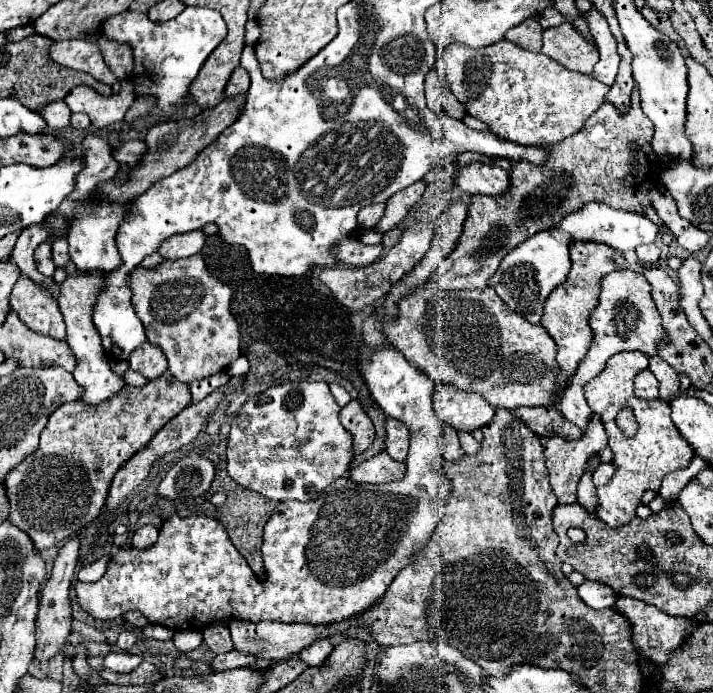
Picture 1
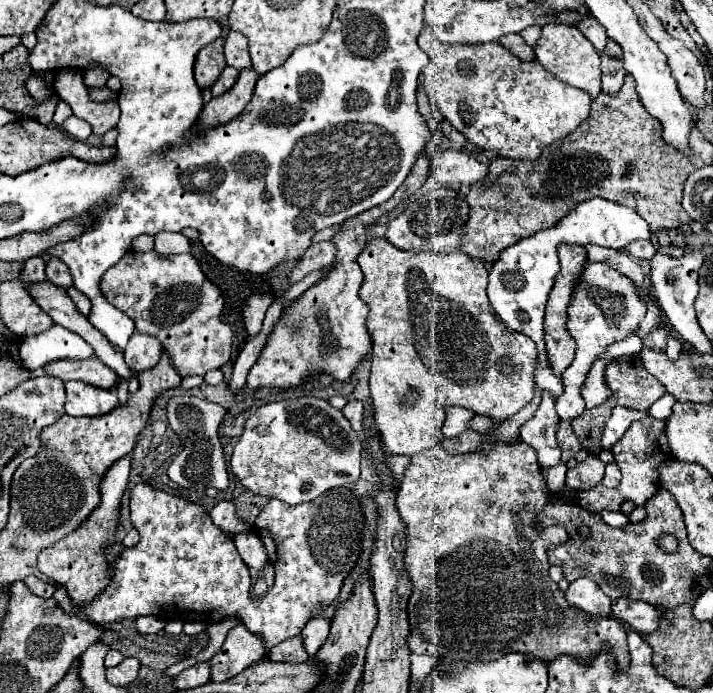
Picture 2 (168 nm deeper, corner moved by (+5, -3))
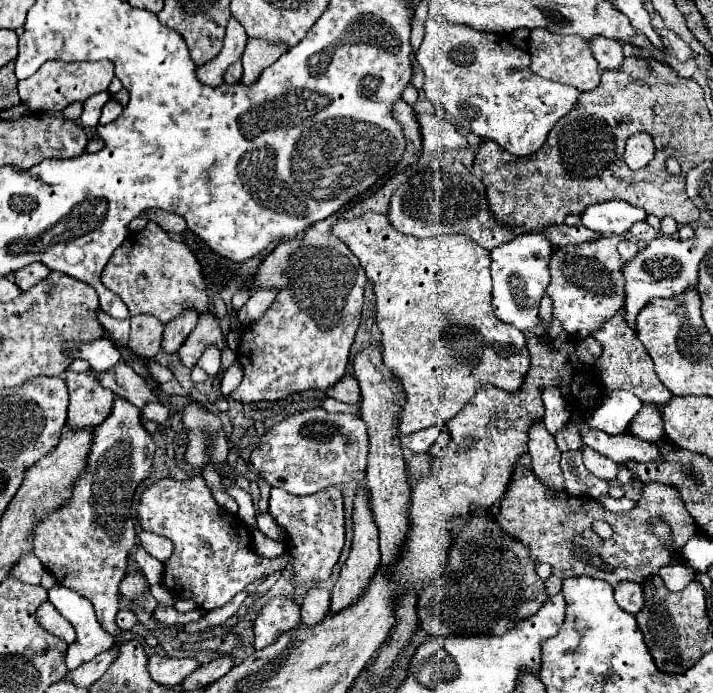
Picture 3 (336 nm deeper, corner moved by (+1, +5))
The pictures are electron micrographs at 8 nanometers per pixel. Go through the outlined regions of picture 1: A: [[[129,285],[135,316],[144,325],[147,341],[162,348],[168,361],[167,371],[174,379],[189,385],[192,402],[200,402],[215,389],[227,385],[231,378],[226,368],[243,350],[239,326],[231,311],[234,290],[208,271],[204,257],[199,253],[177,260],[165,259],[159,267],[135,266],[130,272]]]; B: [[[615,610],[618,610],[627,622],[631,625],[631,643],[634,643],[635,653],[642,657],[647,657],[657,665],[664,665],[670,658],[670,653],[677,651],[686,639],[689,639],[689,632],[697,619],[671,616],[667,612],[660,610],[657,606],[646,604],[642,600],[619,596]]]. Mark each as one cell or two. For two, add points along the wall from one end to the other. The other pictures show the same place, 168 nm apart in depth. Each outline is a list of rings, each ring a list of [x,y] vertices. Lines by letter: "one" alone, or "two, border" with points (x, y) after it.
A: two, border (225, 371), (218, 371), (201, 379), (196, 379), (189, 385)
B: one

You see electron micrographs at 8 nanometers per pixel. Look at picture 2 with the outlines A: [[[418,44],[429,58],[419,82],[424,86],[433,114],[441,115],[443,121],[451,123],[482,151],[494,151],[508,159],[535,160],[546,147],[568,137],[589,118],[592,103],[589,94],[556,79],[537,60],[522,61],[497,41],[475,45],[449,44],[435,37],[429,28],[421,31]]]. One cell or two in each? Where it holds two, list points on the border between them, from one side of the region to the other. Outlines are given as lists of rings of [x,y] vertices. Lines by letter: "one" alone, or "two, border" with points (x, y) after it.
A: one

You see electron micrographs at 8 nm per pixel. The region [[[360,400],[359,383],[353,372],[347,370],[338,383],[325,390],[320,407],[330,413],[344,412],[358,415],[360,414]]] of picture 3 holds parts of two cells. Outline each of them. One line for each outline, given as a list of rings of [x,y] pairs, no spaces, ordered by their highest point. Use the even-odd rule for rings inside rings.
[[[345,371],[342,379],[325,390],[324,398],[332,398],[344,403],[358,404],[361,400],[359,383],[353,372]]]
[[[324,398],[320,407],[330,413],[344,412],[354,415],[360,414],[360,404],[344,403],[332,398]]]

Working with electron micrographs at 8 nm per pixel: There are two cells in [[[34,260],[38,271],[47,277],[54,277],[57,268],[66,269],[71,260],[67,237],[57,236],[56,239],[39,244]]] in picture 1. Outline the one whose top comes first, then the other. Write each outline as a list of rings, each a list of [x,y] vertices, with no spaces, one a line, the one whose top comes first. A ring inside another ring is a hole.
[[[57,236],[56,239],[51,240],[51,248],[54,265],[60,269],[66,269],[66,265],[71,260],[67,237]]]
[[[51,240],[39,244],[34,253],[34,260],[38,271],[47,277],[54,277],[54,273],[56,273],[57,270],[51,253]]]

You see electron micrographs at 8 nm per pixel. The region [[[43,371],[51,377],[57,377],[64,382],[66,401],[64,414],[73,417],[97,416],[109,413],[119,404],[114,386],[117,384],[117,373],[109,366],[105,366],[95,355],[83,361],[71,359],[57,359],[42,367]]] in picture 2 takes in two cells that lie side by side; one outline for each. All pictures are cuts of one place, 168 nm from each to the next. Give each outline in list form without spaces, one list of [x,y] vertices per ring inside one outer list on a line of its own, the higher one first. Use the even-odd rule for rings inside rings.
[[[95,355],[83,361],[57,359],[44,365],[42,369],[47,375],[57,377],[63,382],[78,380],[111,390],[114,390],[118,380],[117,373],[113,372],[109,366],[105,366]]]
[[[84,381],[64,382],[66,401],[64,414],[73,417],[97,416],[109,413],[119,404],[115,390],[90,385]]]

